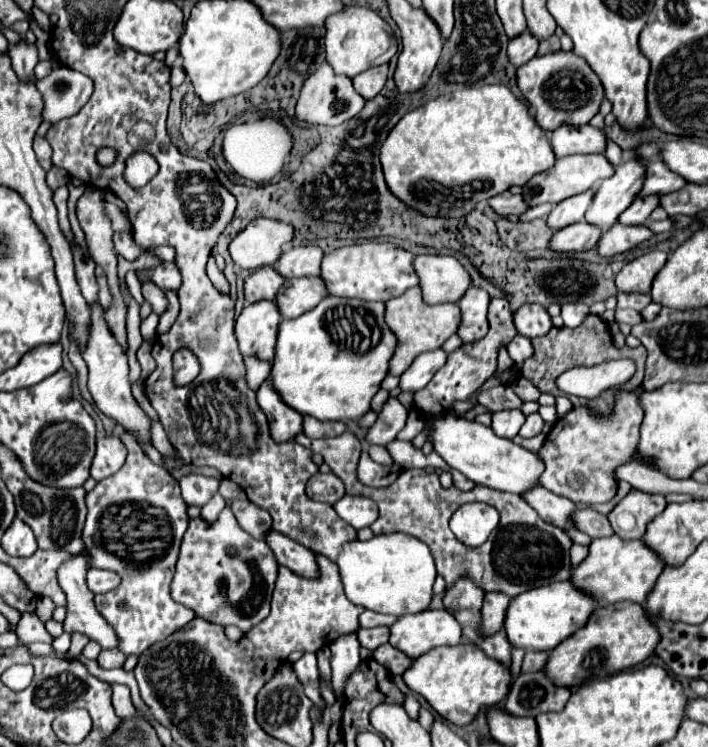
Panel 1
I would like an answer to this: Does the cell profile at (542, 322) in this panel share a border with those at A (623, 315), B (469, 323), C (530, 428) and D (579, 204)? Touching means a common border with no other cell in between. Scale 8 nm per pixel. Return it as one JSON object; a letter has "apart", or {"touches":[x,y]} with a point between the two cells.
{"A":"apart","B":"apart","C":"apart","D":"apart"}

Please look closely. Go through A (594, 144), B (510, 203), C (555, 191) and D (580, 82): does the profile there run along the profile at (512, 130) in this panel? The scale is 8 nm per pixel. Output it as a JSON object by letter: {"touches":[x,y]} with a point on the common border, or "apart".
{"A":{"touches":[551,147]},"B":{"touches":[496,194]},"C":{"touches":[540,172]},"D":{"touches":[534,118]}}

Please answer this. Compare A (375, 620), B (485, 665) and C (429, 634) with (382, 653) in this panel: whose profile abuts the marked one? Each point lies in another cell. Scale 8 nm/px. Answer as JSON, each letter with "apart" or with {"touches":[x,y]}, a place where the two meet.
{"A":"apart","B":{"touches":[408,667]},"C":{"touches":[401,650]}}

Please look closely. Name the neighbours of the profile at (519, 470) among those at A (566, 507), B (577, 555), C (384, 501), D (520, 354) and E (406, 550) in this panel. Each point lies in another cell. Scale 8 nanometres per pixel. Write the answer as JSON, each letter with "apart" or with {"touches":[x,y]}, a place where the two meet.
{"A":{"touches":[528,488]},"B":"apart","C":{"touches":[499,489]},"D":"apart","E":"apart"}

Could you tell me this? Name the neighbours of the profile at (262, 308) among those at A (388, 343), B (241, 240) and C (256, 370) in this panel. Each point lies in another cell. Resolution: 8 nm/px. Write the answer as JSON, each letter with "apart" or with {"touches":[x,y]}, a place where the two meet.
{"A":{"touches":[276,340]},"B":"apart","C":{"touches":[258,357]}}

